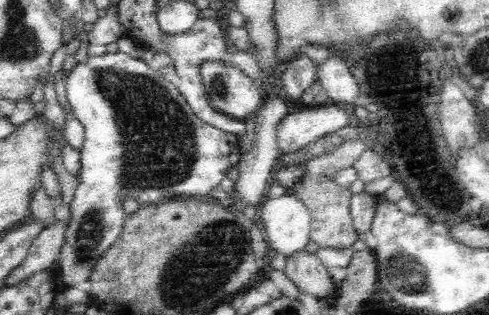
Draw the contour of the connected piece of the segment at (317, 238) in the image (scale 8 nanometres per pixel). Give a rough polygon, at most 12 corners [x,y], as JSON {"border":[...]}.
{"border":[[305,173],[288,187],[311,215],[320,248],[359,240],[349,187]]}

